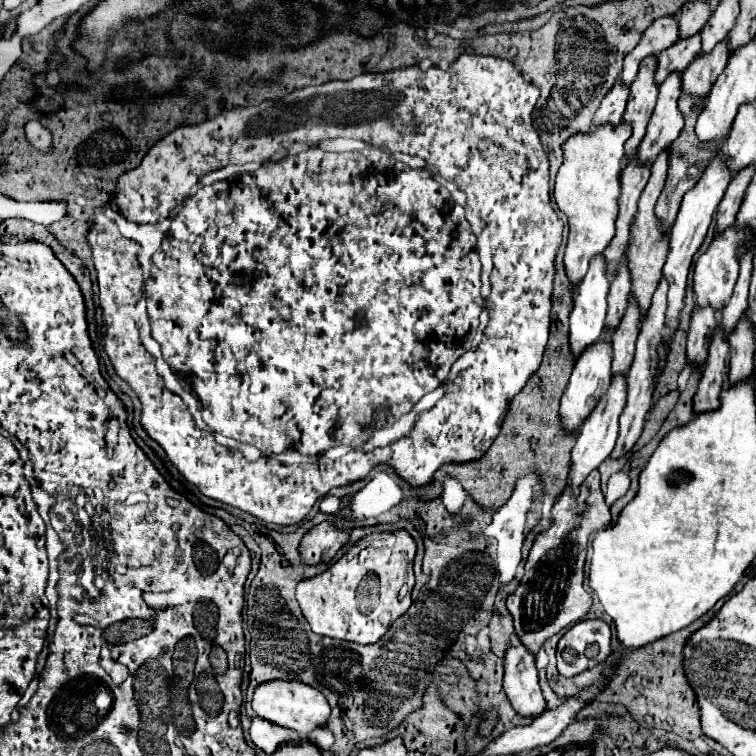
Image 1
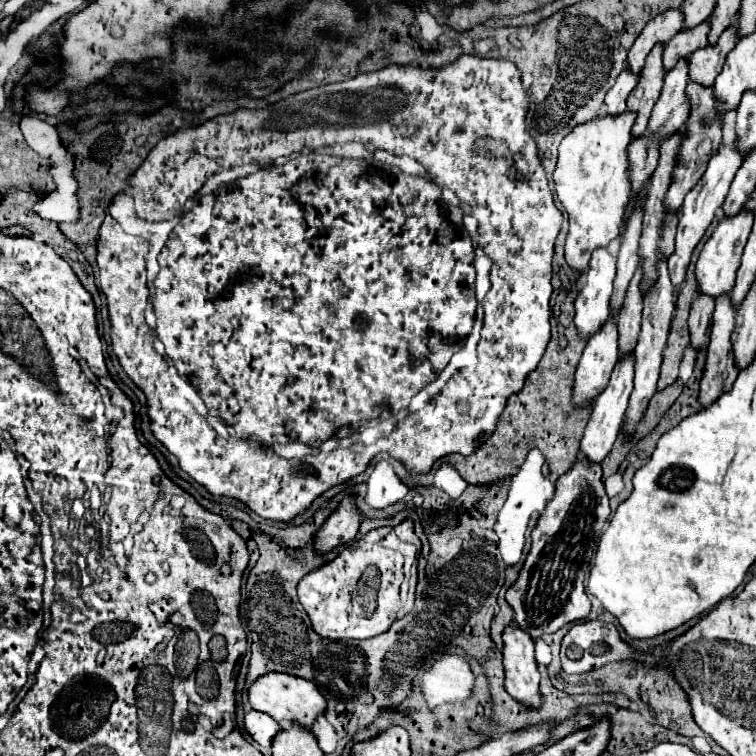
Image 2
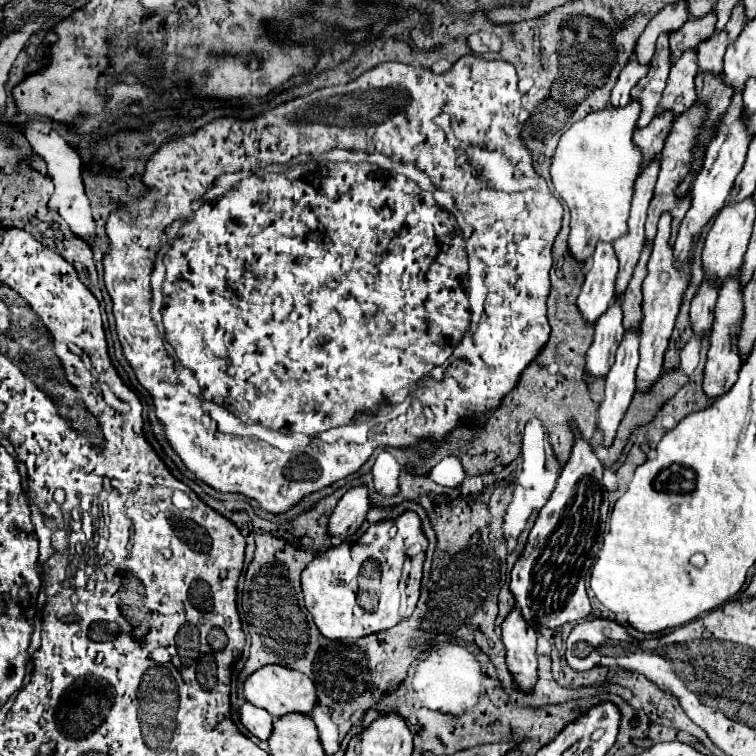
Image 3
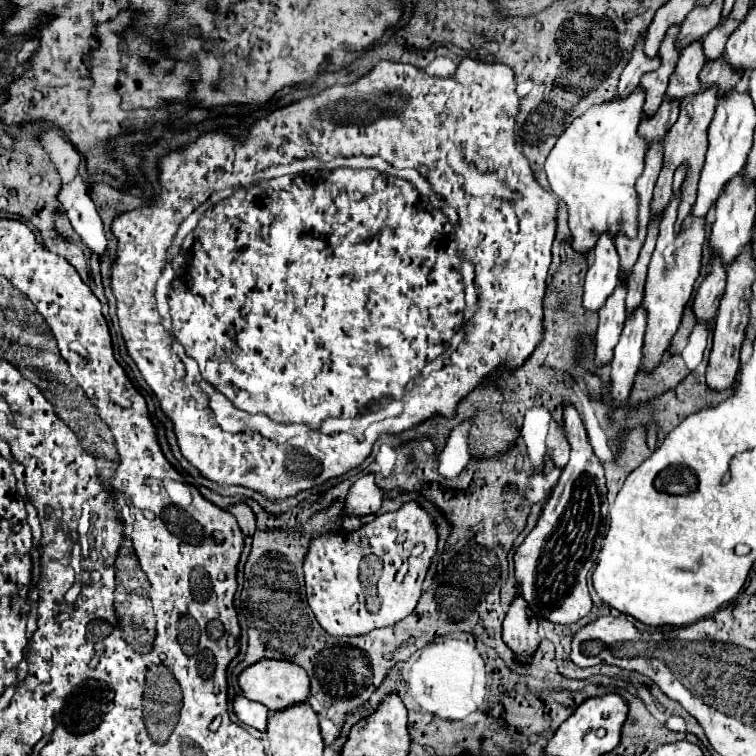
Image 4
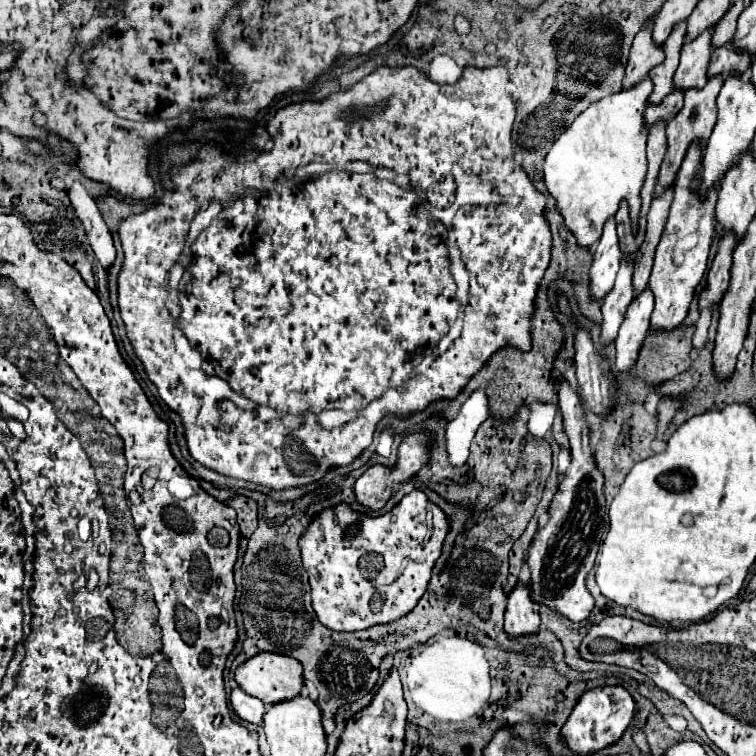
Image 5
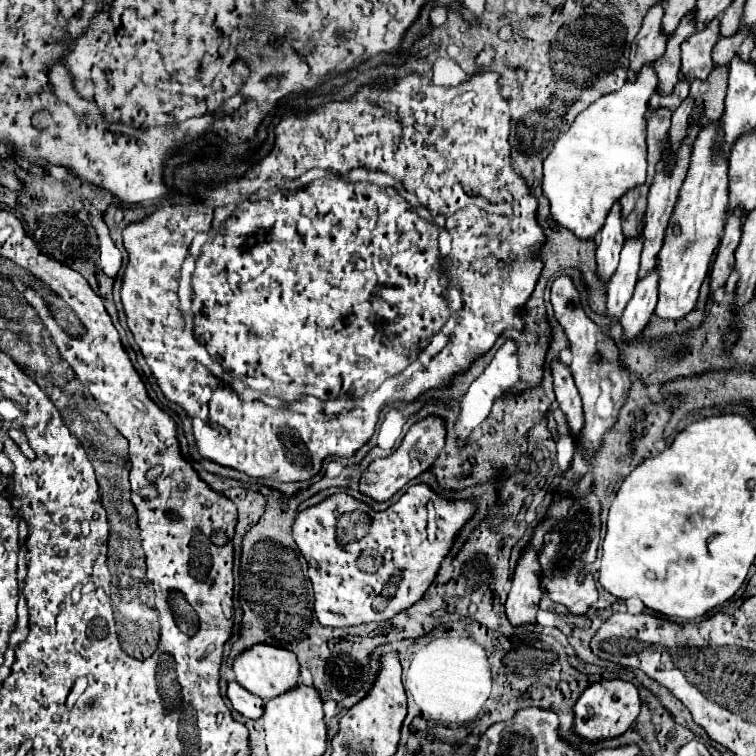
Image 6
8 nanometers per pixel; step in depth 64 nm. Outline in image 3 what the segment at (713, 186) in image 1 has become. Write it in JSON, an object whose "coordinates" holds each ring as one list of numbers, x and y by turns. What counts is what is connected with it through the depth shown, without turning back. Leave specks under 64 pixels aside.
{"coordinates":[[736,120,732,126,720,124,716,138,712,138,712,142,708,144,708,154,704,158,704,170,696,176,696,182,692,184,690,208,688,208,680,228,678,228,678,238,674,244,674,266,676,268,680,268,688,262,694,238,700,236,702,228,710,222,712,216,716,216,720,212,720,206,724,206,724,202,728,200,728,194,732,190,732,182,734,182,736,174,740,172,740,166,744,164,748,144,750,144,750,138,744,134,744,122,742,120]]}

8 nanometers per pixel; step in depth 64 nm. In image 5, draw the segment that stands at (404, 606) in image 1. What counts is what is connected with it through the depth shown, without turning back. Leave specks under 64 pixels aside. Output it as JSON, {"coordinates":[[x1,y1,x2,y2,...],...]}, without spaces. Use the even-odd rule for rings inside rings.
{"coordinates":[[414,490,384,516,372,518,356,514,346,504,340,504,332,510,324,510,308,524,300,538,302,562,308,572,312,608,326,628,356,632,394,622,412,612,426,592,434,562,442,552,442,542,448,532,448,518,440,508,434,510,432,526,428,526,426,516,428,500,422,490],[374,594,382,594,384,598,376,614,370,606]]}

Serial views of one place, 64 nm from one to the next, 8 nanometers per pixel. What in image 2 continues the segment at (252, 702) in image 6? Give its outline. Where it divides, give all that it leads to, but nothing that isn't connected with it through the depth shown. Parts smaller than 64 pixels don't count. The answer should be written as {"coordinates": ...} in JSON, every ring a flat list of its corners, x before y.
{"coordinates":[[256,710,248,712,244,722,246,722,248,734,250,734,260,746,264,746,264,748,270,748,272,740,274,740,276,734,282,730,280,724,276,724,272,718,268,718,266,714,260,714,260,712,256,712]]}

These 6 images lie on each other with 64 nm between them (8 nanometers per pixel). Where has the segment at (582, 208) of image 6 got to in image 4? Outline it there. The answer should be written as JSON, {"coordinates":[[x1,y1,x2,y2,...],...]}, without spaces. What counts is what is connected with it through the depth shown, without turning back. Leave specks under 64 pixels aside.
{"coordinates":[[634,90,624,102,610,100,606,104,592,106,584,116,576,118,570,128,558,138,556,146,546,158,544,170,548,174,552,192,562,198,568,206,570,214,570,232,572,232,572,248,576,252,590,252,596,244,596,240,602,234,624,234,624,236,636,236,636,178,640,176,640,170,644,170,644,154,646,144,644,138,638,134,638,124,642,122,642,104,644,104,644,92]]}

